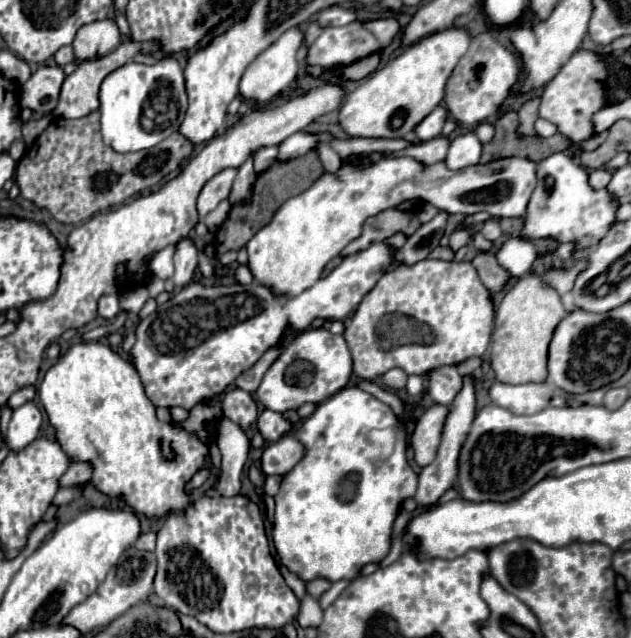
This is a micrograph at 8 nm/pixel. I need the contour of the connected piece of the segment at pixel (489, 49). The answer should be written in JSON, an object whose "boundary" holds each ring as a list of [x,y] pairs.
{"boundary":[[[489,33],[473,37],[467,53],[461,57],[453,69],[445,87],[445,107],[463,125],[483,123],[487,117],[495,115],[503,101],[511,95],[513,85],[519,81],[521,61],[513,49],[497,43]]]}

